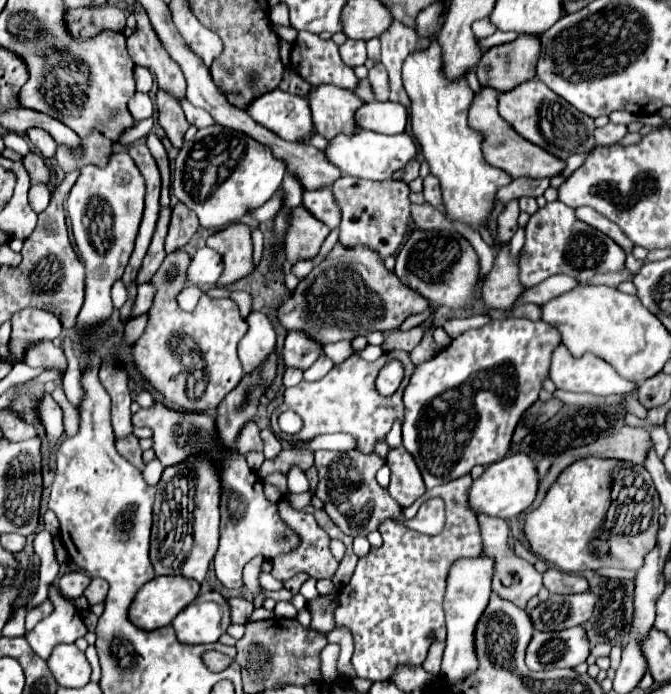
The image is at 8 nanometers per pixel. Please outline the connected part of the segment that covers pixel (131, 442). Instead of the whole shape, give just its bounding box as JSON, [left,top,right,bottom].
[115,434,145,470]

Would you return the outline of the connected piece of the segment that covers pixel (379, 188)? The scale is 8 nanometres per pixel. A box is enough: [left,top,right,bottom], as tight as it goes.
[331,176,411,260]

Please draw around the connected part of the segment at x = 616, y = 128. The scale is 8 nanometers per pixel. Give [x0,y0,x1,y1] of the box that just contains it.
[595,124,627,146]

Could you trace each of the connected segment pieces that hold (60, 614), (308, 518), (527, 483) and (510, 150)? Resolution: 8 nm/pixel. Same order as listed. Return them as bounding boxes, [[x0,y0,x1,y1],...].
[[25,584,87,660],[271,498,339,582],[469,454,539,518],[469,86,565,178]]

